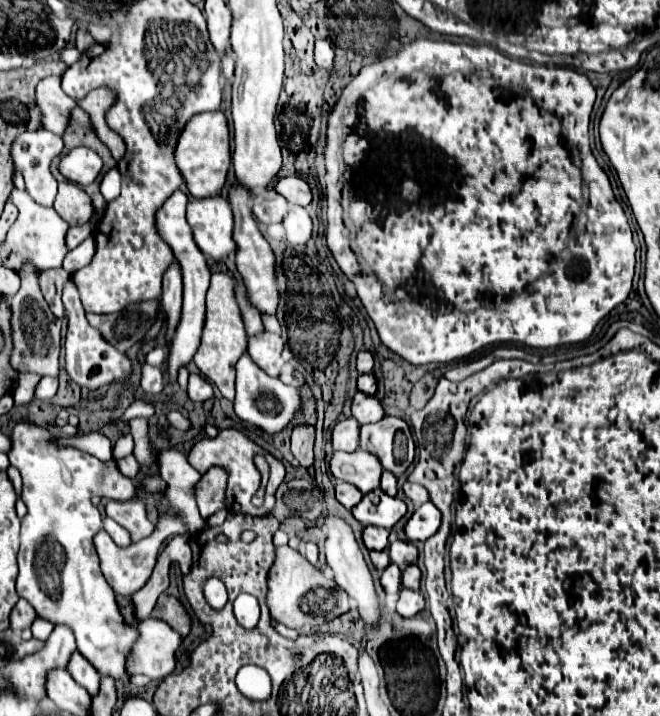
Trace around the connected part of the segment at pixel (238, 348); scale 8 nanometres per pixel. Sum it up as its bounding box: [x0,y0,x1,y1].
[193,273,249,401]

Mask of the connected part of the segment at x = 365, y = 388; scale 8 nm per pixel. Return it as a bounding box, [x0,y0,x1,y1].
[357,373,377,395]

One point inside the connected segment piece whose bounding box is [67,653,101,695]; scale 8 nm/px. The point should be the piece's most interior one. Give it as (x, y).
(82, 671)

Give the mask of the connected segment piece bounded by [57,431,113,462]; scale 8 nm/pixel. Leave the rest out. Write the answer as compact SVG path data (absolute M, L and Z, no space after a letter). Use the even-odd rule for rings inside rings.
M98 431L90 432L82 437L60 438L57 442L63 446L74 446L96 456L102 462L107 462L113 458L110 440Z

